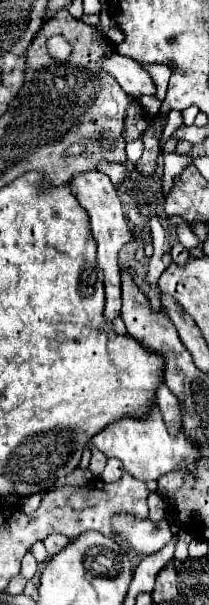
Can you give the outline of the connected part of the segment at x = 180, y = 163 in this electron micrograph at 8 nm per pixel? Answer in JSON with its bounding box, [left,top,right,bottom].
[162,152,192,192]

